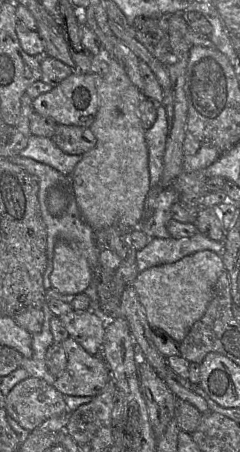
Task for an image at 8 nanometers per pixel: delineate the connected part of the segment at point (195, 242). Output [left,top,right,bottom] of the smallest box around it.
[136,231,224,271]

